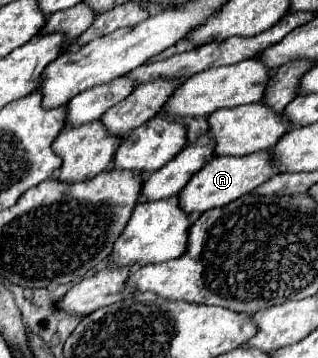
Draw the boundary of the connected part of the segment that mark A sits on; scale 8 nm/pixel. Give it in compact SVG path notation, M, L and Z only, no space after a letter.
M258 151L258 153L250 153L242 157L228 157L228 155L214 157L180 191L180 207L186 213L204 213L208 209L222 207L242 195L248 195L252 189L256 189L258 185L262 185L276 173L278 173L278 167L270 159L268 151Z

